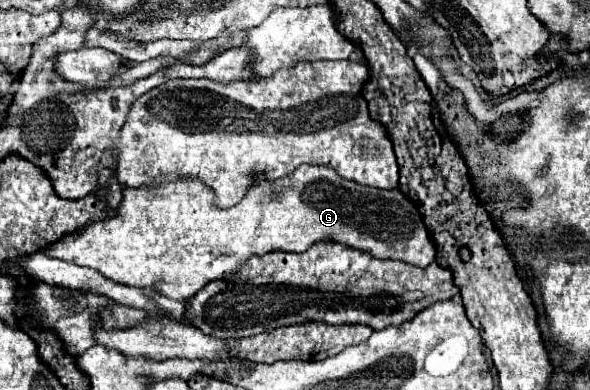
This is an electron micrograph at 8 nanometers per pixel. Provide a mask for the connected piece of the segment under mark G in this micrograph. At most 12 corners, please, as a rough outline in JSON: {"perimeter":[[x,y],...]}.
{"perimeter":[[327,166],[121,190],[41,252],[193,298],[251,256],[339,242],[429,266],[401,190]]}

